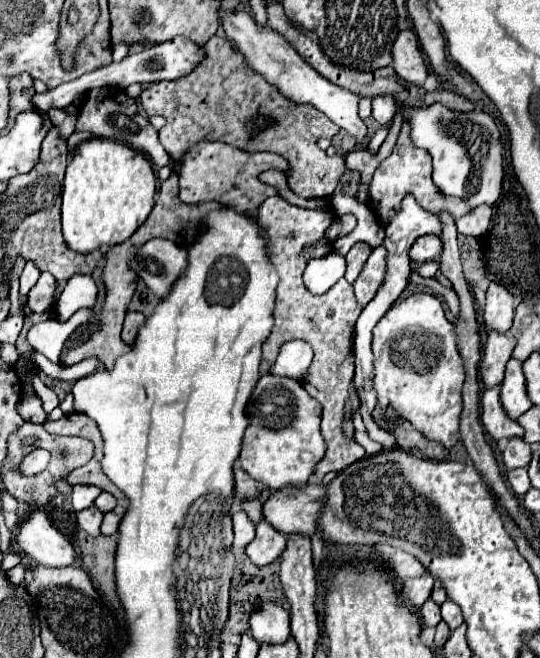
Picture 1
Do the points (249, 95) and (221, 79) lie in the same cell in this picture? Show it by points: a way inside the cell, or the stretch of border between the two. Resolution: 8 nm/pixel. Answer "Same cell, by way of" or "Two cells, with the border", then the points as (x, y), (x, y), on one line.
Same cell, by way of (241, 114), (228, 103), (217, 82)

